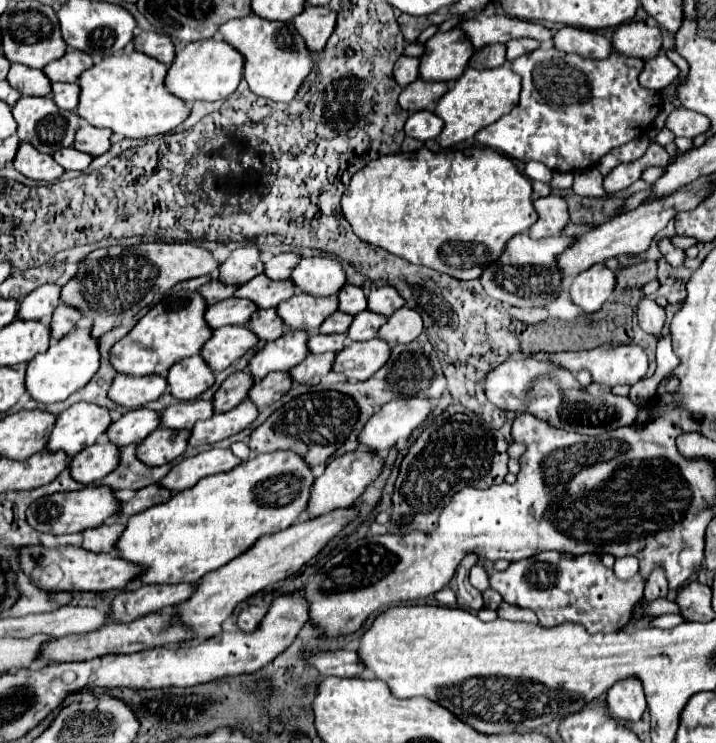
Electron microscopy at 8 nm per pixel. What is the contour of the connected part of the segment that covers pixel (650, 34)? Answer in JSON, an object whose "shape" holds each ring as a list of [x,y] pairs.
{"shape":[[[645,21],[623,23],[613,35],[613,49],[627,57],[647,61],[655,57],[661,47],[661,29],[657,25],[647,25]]]}

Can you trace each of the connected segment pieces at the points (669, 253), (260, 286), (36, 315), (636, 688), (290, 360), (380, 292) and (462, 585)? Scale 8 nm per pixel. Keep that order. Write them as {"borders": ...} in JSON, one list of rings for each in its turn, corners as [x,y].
{"borders":[[[[661,239],[659,247],[661,247],[661,253],[663,253],[663,257],[667,259],[667,263],[671,267],[681,267],[685,263],[685,251],[675,247],[671,239]]],[[[263,273],[241,285],[235,293],[235,297],[251,299],[259,309],[277,307],[279,303],[291,299],[295,295],[295,285],[291,285],[291,279],[287,281],[271,281]]],[[[45,283],[37,287],[33,293],[29,293],[17,311],[17,319],[37,319],[47,323],[55,311],[55,307],[61,303],[61,287],[55,283]]],[[[637,679],[619,681],[607,691],[607,709],[609,715],[621,721],[639,721],[643,711],[647,709],[647,701],[643,695],[643,687]]],[[[287,329],[279,339],[269,341],[249,361],[251,375],[255,379],[261,379],[271,371],[291,371],[309,355],[307,337],[309,333],[303,333],[299,329]]],[[[389,285],[371,291],[369,297],[367,297],[367,303],[369,303],[369,305],[367,305],[369,311],[381,313],[381,315],[385,315],[385,317],[393,315],[399,307],[405,305],[405,301],[403,301],[403,297],[399,297],[397,289],[395,289],[395,287],[389,287]]],[[[461,563],[459,571],[457,571],[457,579],[451,579],[449,587],[457,593],[457,601],[459,601],[459,605],[463,609],[471,609],[471,611],[483,609],[481,591],[471,587],[471,583],[469,583],[469,569],[467,569],[465,563]]]]}

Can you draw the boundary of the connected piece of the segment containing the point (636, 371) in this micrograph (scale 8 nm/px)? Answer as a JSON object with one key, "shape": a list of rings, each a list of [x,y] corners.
{"shape":[[[601,345],[591,351],[567,351],[567,353],[543,353],[549,361],[559,363],[561,367],[569,369],[571,373],[577,373],[581,369],[589,369],[593,375],[593,381],[597,381],[603,387],[615,387],[615,385],[635,385],[639,379],[647,373],[647,355],[643,347],[639,345]]]}

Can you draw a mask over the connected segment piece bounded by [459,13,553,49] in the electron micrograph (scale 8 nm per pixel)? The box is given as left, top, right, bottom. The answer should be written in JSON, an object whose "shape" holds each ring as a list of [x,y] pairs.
{"shape":[[[479,15],[473,19],[465,19],[459,29],[463,29],[475,49],[481,49],[483,45],[491,43],[507,43],[509,39],[521,39],[521,37],[531,37],[541,43],[551,43],[553,33],[541,23],[533,21],[519,21],[507,15]]]}

